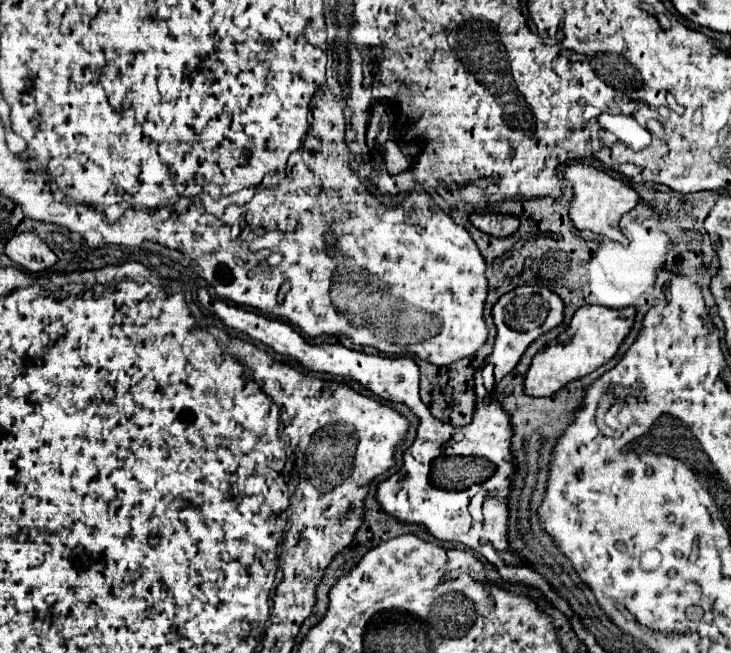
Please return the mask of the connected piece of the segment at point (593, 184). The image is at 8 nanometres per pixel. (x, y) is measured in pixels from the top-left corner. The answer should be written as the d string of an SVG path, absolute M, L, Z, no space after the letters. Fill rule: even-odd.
M590 162L574 164L574 166L566 168L564 176L574 186L574 200L570 204L570 218L572 218L574 226L578 230L588 230L592 234L606 236L620 244L628 244L628 238L622 234L618 222L626 212L630 212L638 204L638 200L640 200L638 192L632 186L628 186L626 182L612 178L610 174L606 174L604 170L596 168Z

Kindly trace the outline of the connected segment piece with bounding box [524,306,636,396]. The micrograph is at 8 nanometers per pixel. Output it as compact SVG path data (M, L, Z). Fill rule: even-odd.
M582 306L570 326L550 342L542 352L538 352L532 360L532 366L524 380L524 390L530 396L552 396L568 382L574 382L594 370L598 370L604 362L616 356L624 338L630 334L636 318L636 308L604 308L604 306Z

